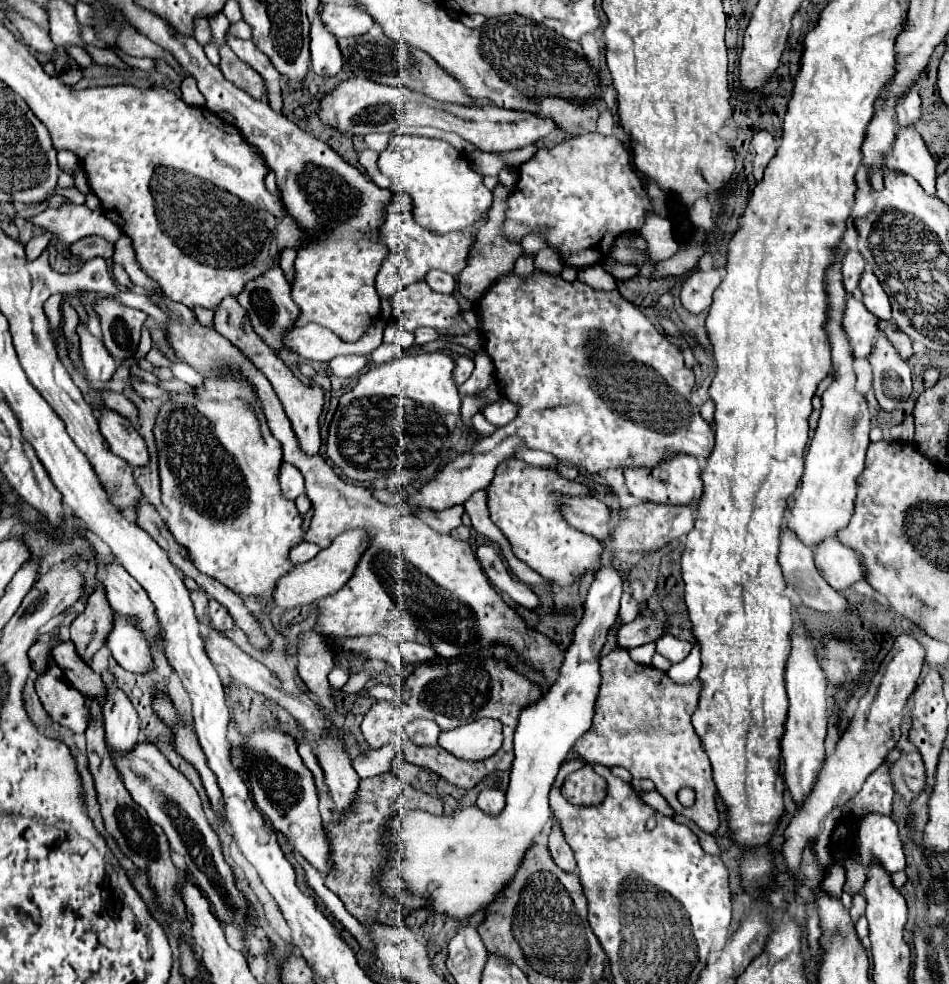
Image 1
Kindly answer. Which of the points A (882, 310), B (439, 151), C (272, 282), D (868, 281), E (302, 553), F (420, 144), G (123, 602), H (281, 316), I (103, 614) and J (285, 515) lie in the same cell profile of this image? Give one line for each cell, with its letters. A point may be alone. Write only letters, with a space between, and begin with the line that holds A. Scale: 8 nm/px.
A D
B F
C H
E
G
I
J

